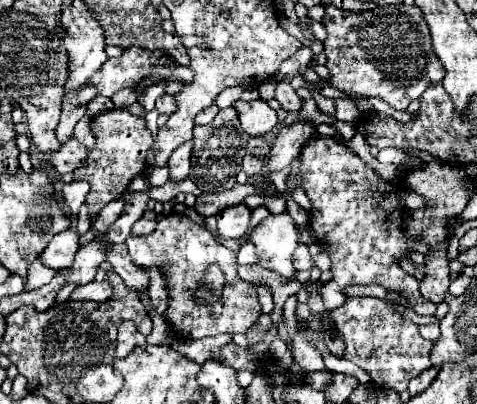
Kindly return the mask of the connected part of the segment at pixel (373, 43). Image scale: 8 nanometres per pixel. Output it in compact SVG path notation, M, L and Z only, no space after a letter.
M328 5L322 23L328 31L328 39L324 41L324 53L328 57L326 67L332 73L332 85L344 93L358 93L368 97L380 95L382 101L390 103L394 109L404 111L410 101L418 99L430 85L436 85L440 79L444 79L444 65L440 63L440 59L436 59L436 53L432 51L430 29L422 17L422 11L416 5L386 5L364 13L352 13Z

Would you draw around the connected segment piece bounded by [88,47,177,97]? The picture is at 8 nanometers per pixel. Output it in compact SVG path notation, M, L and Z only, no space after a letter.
M128 47L118 59L108 59L102 65L102 69L98 69L96 75L92 75L92 79L88 79L88 85L94 85L98 95L112 97L122 87L132 89L137 85L158 85L158 83L164 82L171 77L176 65L177 62L164 51L148 51L142 47Z

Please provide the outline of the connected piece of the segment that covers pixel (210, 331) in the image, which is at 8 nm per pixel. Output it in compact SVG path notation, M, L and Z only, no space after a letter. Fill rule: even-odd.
M168 215L158 221L154 233L146 237L128 237L126 239L128 253L132 261L142 267L160 267L168 275L168 291L170 301L166 309L166 321L172 325L172 331L180 339L202 339L220 333L244 333L262 313L254 285L242 281L236 273L236 253L216 243L208 229L200 227L186 215ZM216 263L226 275L226 287L222 289L220 301L212 305L200 305L194 299L194 293L202 285L202 275L208 265Z

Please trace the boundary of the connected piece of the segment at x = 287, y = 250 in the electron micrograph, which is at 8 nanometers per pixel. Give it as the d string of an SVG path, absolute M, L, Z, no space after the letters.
M288 213L268 215L262 219L250 239L260 257L258 265L278 275L294 275L292 253L298 245L298 227Z

